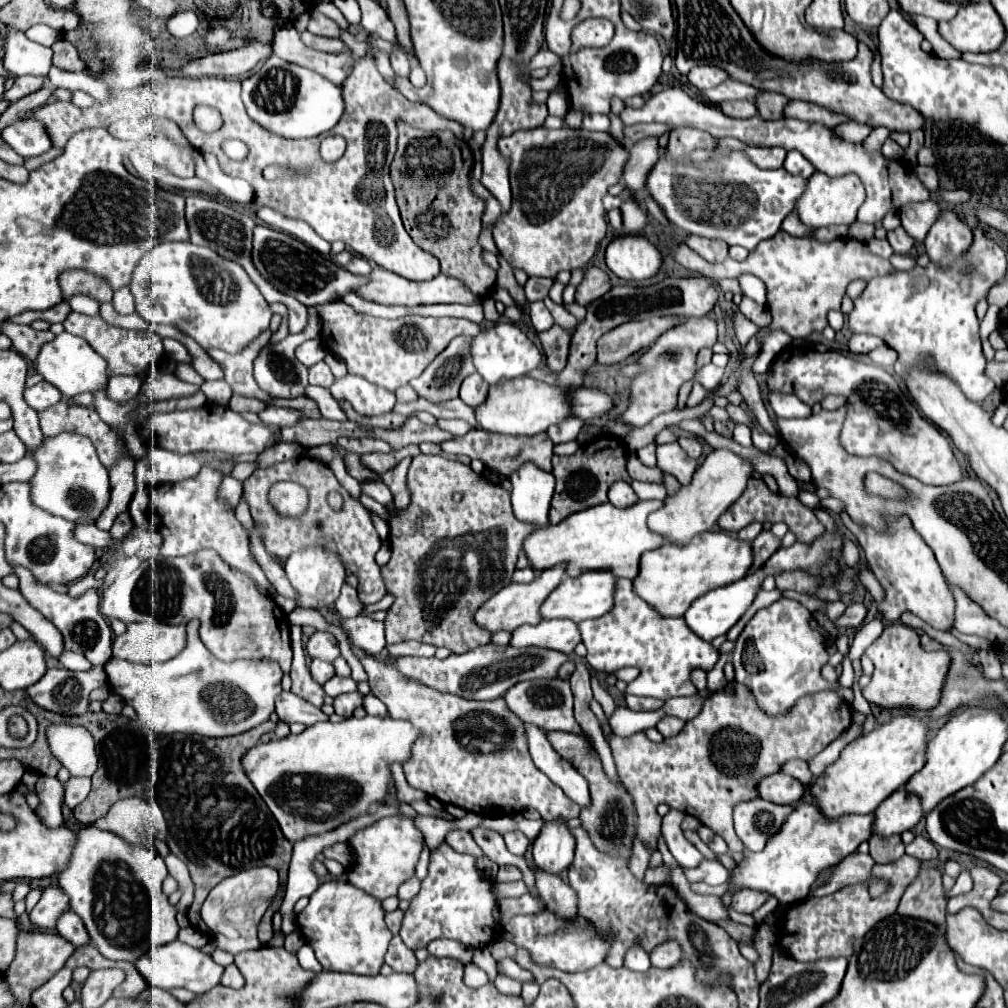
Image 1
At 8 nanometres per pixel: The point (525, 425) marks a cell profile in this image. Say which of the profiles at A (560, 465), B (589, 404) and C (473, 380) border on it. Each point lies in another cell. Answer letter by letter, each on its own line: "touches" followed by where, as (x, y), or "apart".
A: apart
B: touches (570, 403)
C: touches (484, 399)

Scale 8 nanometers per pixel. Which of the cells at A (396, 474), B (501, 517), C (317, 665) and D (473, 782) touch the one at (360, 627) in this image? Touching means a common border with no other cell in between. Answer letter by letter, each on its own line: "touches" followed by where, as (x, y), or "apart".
A: apart
B: touches (384, 632)
C: apart
D: touches (364, 651)

